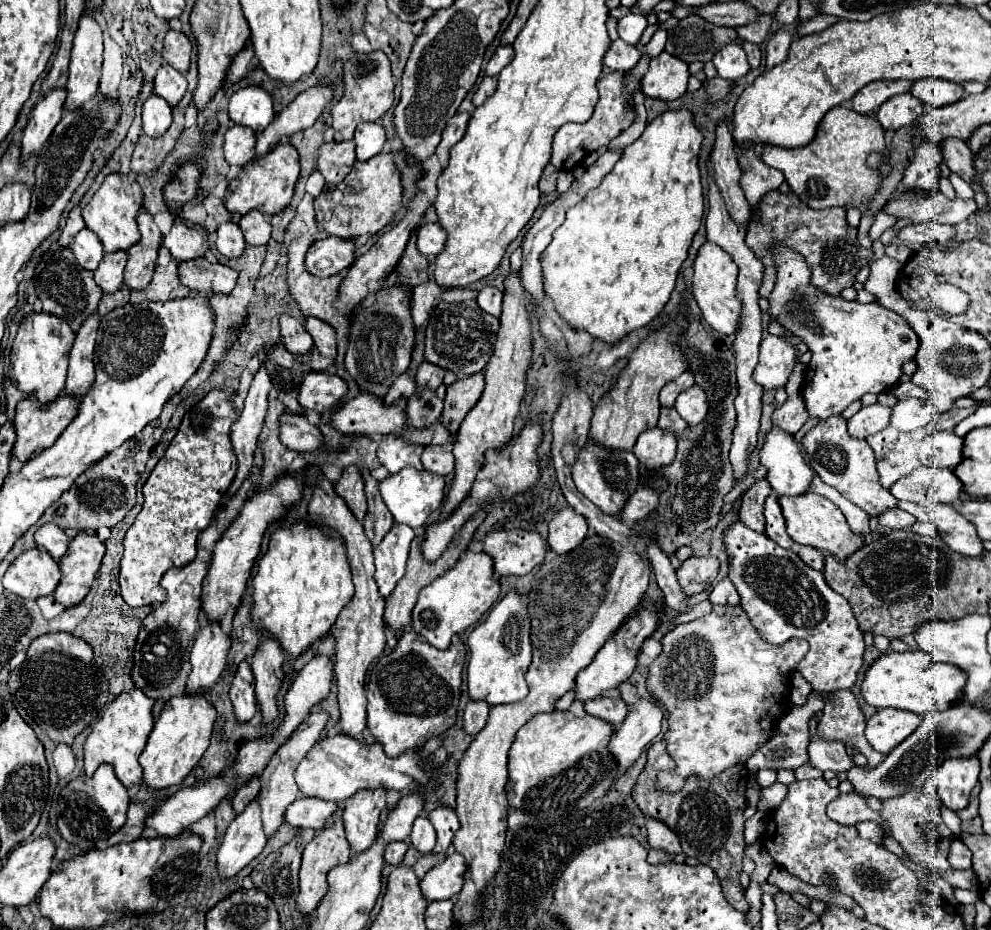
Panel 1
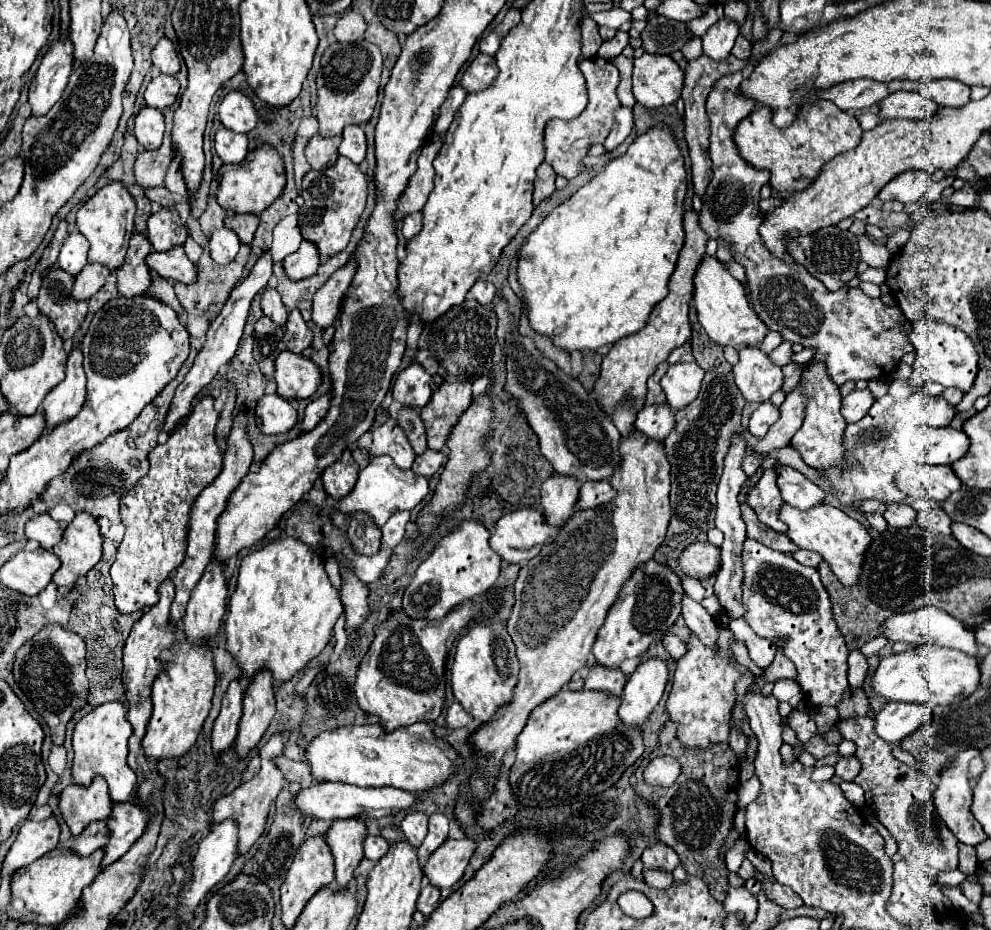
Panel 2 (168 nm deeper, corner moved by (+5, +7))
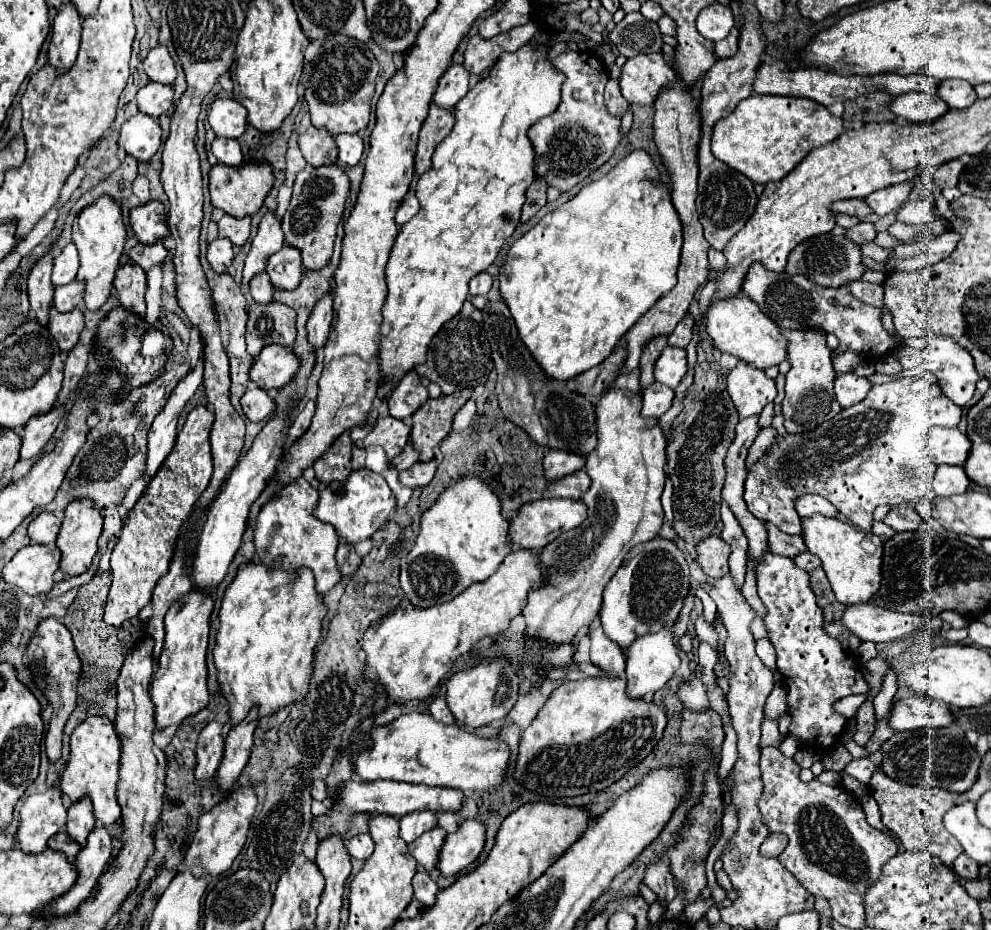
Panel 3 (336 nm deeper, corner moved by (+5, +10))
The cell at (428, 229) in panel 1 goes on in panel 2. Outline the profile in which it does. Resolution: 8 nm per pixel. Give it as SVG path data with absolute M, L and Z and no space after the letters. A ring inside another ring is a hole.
M415 212L415 214L409 214L409 216L401 222L401 232L403 232L403 236L409 240L409 238L413 238L417 232L421 232L421 226L423 226L423 214L421 214L421 212Z

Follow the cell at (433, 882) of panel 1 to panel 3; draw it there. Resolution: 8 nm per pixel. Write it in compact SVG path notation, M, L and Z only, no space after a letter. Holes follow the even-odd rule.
M477 819L461 823L455 833L449 833L441 851L437 869L441 877L451 877L471 865L485 845L485 825Z

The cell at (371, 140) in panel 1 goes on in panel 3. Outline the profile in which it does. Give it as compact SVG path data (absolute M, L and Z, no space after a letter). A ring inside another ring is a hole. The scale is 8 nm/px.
M341 133L335 137L339 147L339 161L343 165L357 165L363 155L363 139L357 133Z

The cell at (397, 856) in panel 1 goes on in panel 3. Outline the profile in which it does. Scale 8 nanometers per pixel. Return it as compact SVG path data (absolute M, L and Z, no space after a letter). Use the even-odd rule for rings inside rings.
M369 833L365 835L355 835L351 841L347 841L347 849L349 855L355 859L369 859L369 855L373 855L373 839Z

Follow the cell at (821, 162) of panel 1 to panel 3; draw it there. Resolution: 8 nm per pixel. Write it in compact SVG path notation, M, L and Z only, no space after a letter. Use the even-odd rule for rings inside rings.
M751 95L743 99L727 119L717 121L713 127L711 151L753 183L765 185L785 179L813 149L833 143L843 131L843 119L831 115L827 107L811 99Z

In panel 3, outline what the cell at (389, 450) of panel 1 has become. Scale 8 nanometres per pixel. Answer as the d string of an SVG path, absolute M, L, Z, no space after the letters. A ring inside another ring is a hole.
M391 415L379 417L377 425L363 439L363 445L365 447L367 445L379 445L385 449L389 459L395 459L409 443L409 433L411 433L411 427L407 427L403 421L399 421Z

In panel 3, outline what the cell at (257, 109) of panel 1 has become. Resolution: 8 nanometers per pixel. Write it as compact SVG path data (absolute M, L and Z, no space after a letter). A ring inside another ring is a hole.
M215 99L209 111L209 125L217 137L237 139L247 127L247 111L235 99Z

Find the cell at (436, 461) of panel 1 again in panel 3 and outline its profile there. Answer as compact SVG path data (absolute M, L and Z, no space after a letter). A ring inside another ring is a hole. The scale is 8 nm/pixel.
M431 459L431 461L425 461L425 463L417 461L413 467L401 471L399 479L401 479L403 485L407 485L407 487L411 487L411 489L417 489L417 487L427 485L427 483L433 479L435 469L437 469L437 463L435 463L433 459Z

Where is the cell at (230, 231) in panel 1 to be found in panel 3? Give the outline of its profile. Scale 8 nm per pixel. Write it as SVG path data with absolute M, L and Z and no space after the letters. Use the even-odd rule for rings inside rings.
M215 239L209 243L209 249L207 249L207 261L211 263L211 267L217 271L217 273L223 273L227 271L227 267L231 265L233 261L233 245L229 243L229 239Z

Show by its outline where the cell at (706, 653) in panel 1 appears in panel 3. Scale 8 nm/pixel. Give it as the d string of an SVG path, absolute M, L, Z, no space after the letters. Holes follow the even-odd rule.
M697 665L697 669L693 671L693 675L683 681L677 689L677 699L683 703L685 709L689 711L705 711L711 709L709 705L709 695L707 695L707 685L701 681L701 671L703 667Z

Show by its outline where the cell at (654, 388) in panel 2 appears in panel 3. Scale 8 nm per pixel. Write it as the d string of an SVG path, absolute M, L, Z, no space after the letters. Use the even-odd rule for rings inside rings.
M657 337L653 339L641 357L641 385L649 387L655 379L653 379L653 363L657 361L657 355L661 355L661 351L667 347L667 337Z

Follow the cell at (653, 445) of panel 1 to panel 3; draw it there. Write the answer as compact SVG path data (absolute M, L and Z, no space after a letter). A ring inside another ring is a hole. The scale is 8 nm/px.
M661 383L649 385L649 387L643 391L643 409L641 409L641 417L659 419L665 411L671 409L673 397L675 397L675 393L671 393L669 387L665 387L665 385L661 385Z

